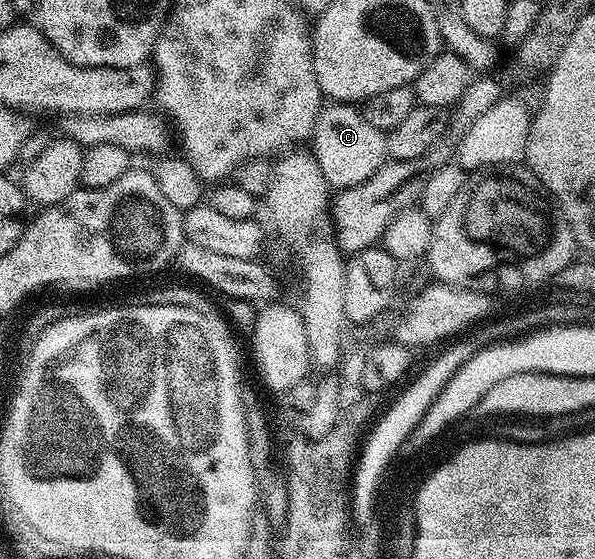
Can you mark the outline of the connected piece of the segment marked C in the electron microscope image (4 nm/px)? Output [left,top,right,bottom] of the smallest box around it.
[309,104,388,188]

